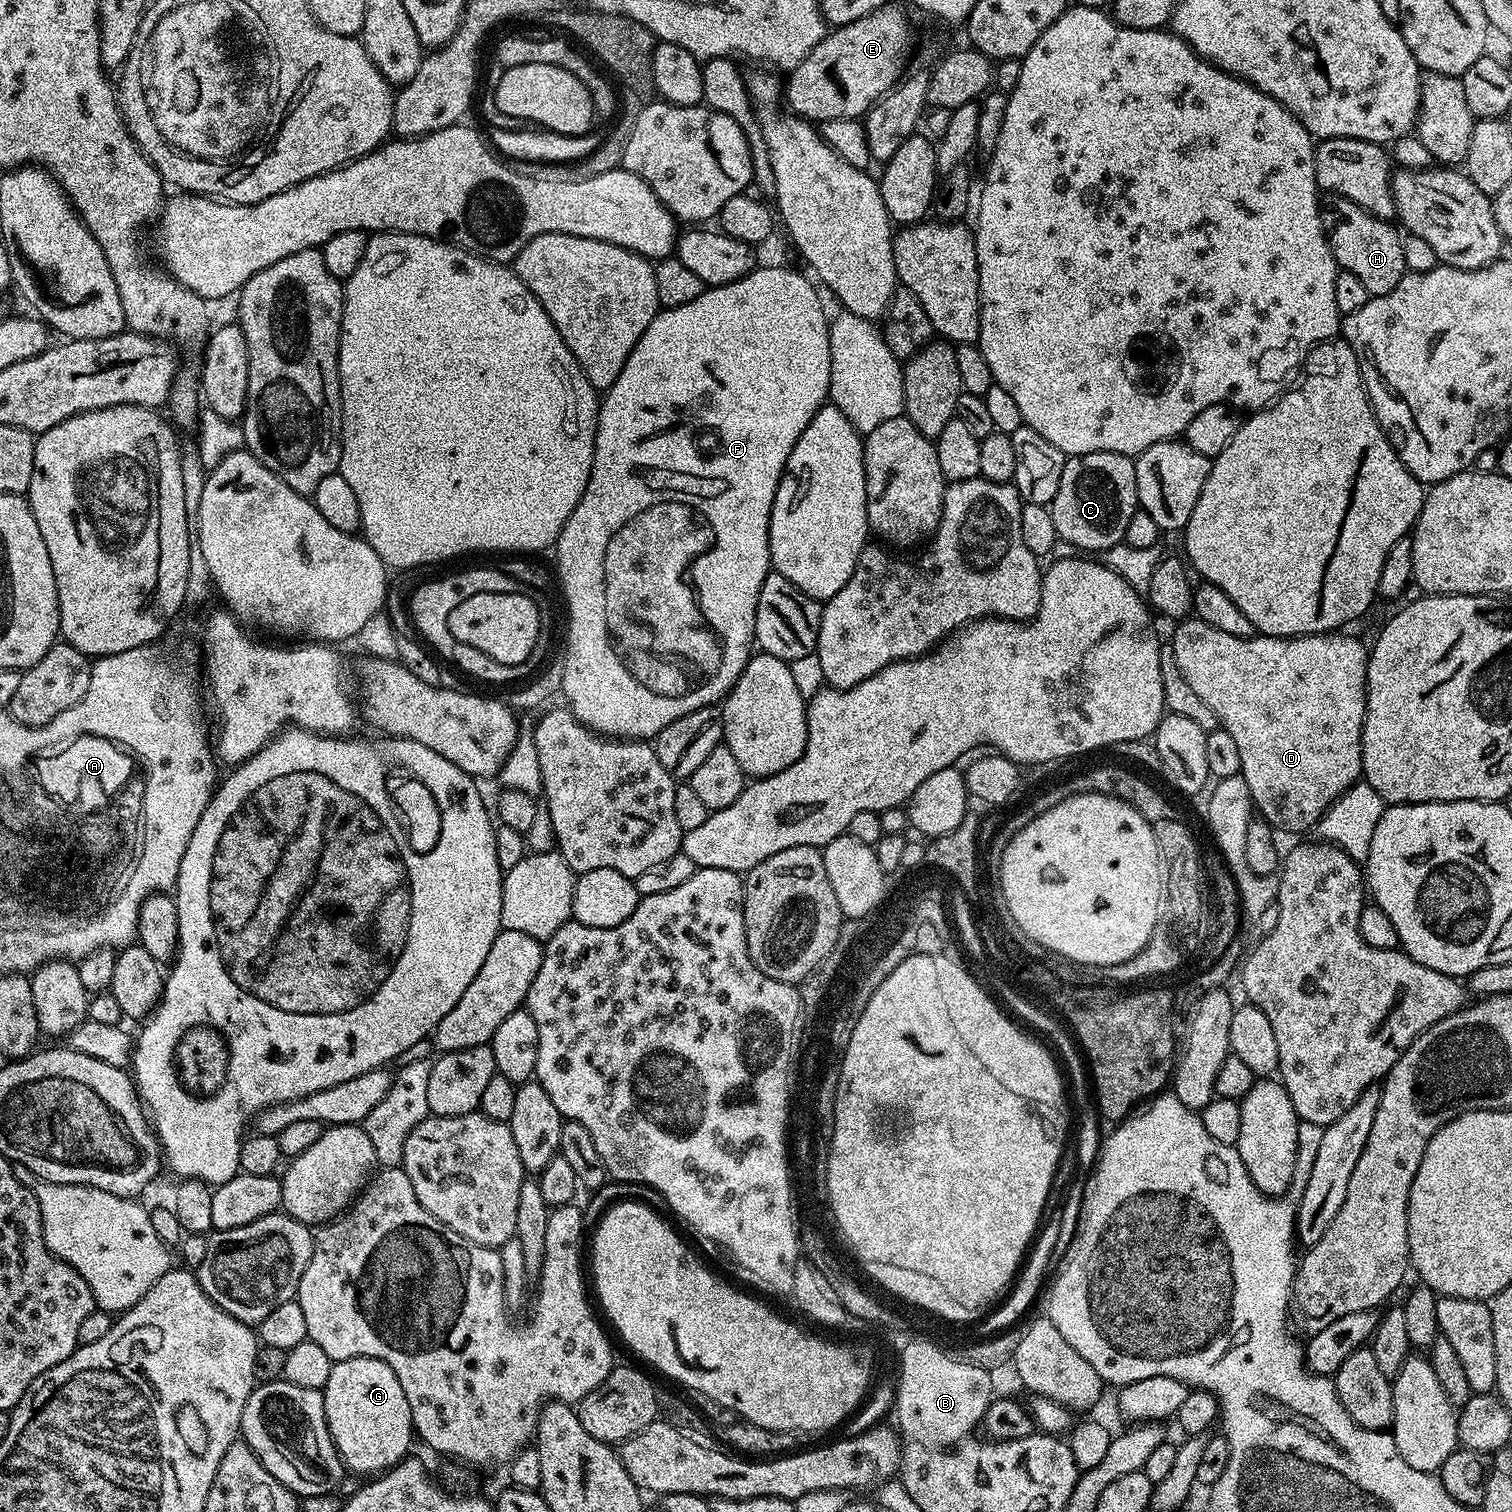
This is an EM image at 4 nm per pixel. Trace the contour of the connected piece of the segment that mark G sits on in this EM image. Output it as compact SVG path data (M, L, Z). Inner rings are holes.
M369 1356L337 1360L332 1365L330 1378L322 1391L330 1438L349 1473L357 1472L358 1475L364 1476L360 1478L383 1474L409 1455L408 1447L411 1446L412 1440L414 1441L410 1402L406 1402L402 1385L398 1382L398 1378L394 1378L394 1370L390 1370L386 1362Z

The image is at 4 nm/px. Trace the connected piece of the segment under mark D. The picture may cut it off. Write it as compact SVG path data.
M1185 618L1175 625L1176 633L1170 640L1174 650L1174 658L1178 662L1178 670L1182 670L1182 678L1194 689L1194 694L1214 710L1220 727L1234 738L1238 745L1238 755L1242 757L1240 775L1246 786L1250 786L1250 794L1255 811L1272 825L1273 829L1285 828L1288 832L1300 832L1303 828L1319 825L1320 817L1336 799L1361 779L1362 766L1362 730L1366 714L1366 670L1368 669L1369 649L1356 636L1343 636L1343 631L1321 632L1319 636L1247 636L1238 638L1234 634L1225 634L1222 630L1214 630L1214 626L1206 626L1206 622L1195 618Z

